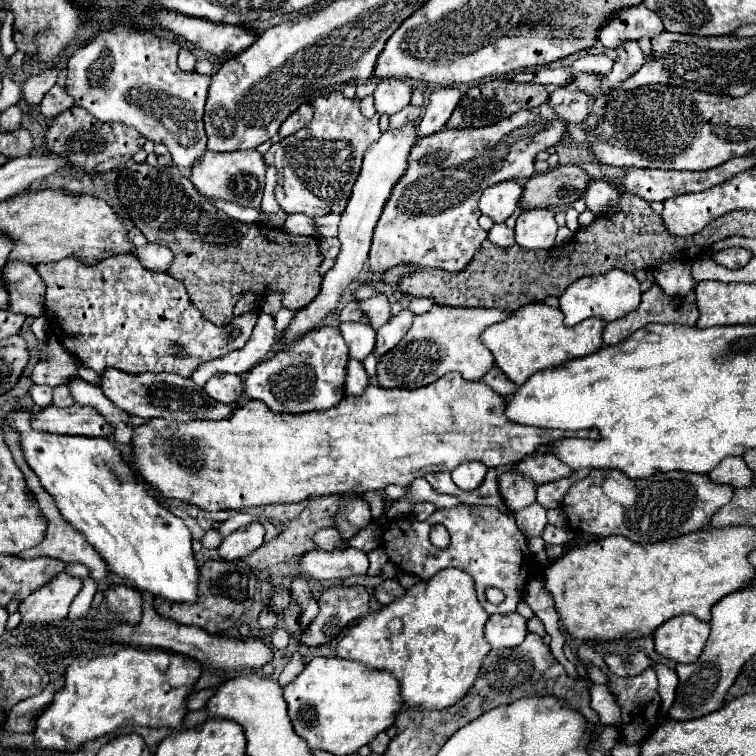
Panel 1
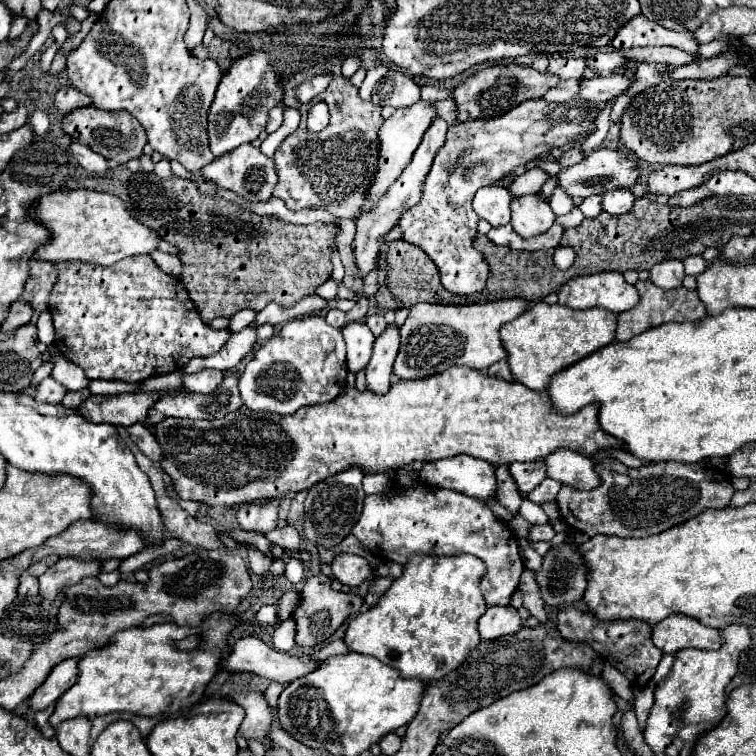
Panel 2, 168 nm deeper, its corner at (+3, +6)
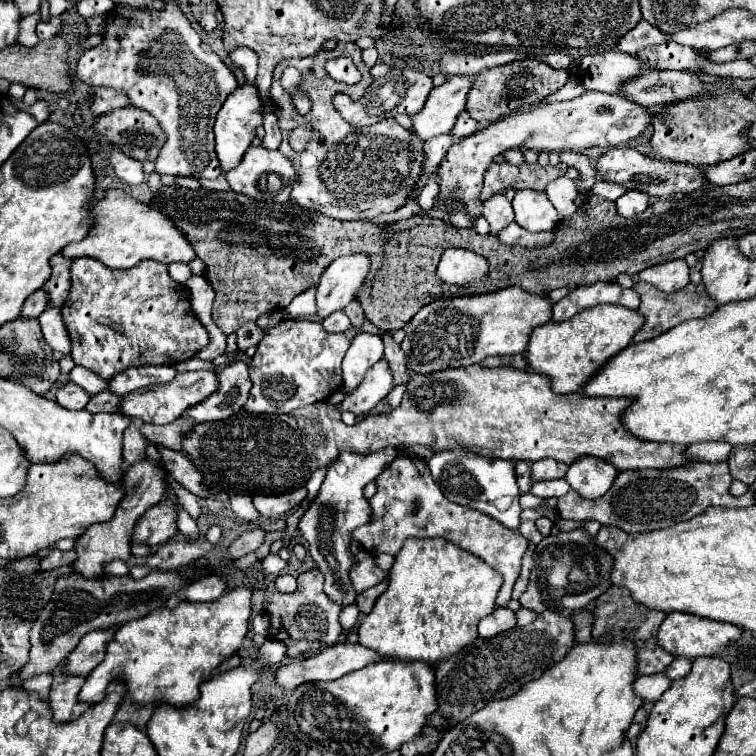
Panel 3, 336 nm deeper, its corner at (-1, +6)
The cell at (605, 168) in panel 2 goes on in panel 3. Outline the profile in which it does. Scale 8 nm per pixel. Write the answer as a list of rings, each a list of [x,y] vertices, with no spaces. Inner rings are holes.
[[[612,148],[612,150],[604,152],[596,160],[594,172],[596,172],[596,176],[600,176],[602,182],[622,184],[628,190],[640,190],[640,192],[646,192],[646,194],[658,196],[658,198],[670,198],[676,192],[688,194],[688,192],[694,192],[694,190],[702,188],[704,182],[706,182],[702,178],[702,170],[696,168],[696,166],[648,158],[648,156],[644,156],[644,154],[640,154],[638,150],[632,150],[632,148]]]

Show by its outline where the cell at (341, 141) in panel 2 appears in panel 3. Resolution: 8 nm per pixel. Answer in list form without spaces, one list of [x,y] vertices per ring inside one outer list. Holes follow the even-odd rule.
[[[336,44],[334,50],[318,52],[304,60],[286,60],[280,62],[274,70],[272,78],[272,96],[278,102],[278,118],[282,126],[282,144],[280,152],[292,162],[296,168],[296,182],[290,192],[290,200],[306,210],[314,210],[338,220],[360,220],[360,218],[376,218],[380,214],[392,212],[394,206],[402,204],[414,188],[422,166],[422,144],[414,134],[406,128],[398,126],[394,120],[382,120],[366,128],[356,128],[348,124],[332,106],[332,96],[336,92],[348,94],[352,100],[360,100],[366,94],[370,84],[370,70],[362,62],[362,50],[356,44]],[[350,56],[358,70],[362,72],[362,80],[358,84],[340,84],[326,76],[324,64],[330,58]],[[289,66],[302,72],[300,90],[308,94],[312,108],[308,114],[298,114],[290,94],[282,88],[280,78]],[[312,122],[314,124],[314,140],[302,152],[294,152],[288,144],[288,134],[296,126]]]

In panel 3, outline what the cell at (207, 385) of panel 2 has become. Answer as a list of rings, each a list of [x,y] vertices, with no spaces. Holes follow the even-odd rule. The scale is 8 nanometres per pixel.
[[[208,370],[178,372],[176,378],[168,384],[158,384],[158,386],[150,386],[146,390],[134,390],[134,392],[126,394],[120,402],[118,412],[126,414],[130,418],[136,416],[142,422],[150,422],[150,424],[168,424],[168,422],[174,422],[186,408],[202,402],[216,390],[218,390],[218,376],[214,372],[208,372]]]

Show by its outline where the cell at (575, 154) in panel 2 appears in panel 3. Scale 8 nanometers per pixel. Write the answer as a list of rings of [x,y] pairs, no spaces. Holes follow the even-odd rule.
[[[496,162],[490,166],[490,170],[484,176],[484,188],[482,188],[482,200],[494,196],[494,194],[504,194],[510,188],[516,190],[536,190],[542,192],[554,178],[560,178],[566,174],[570,166],[560,162],[558,166],[548,164],[546,168],[540,168],[538,164],[522,164],[522,166],[512,166],[510,162]]]

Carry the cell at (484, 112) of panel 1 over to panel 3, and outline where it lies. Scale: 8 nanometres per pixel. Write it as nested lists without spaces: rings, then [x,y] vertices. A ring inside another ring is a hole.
[[[522,58],[504,66],[482,70],[476,76],[474,86],[468,92],[466,110],[478,122],[496,122],[498,118],[510,116],[534,102],[544,100],[546,96],[558,92],[568,82],[568,70],[554,70],[544,60]]]

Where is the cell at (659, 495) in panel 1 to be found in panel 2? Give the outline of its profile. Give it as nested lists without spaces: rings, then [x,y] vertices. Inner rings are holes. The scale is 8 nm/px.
[[[608,462],[596,464],[596,470],[602,478],[602,484],[598,488],[576,490],[572,486],[562,486],[556,496],[562,518],[572,528],[588,536],[606,534],[622,538],[644,538],[660,534],[698,516],[706,508],[726,508],[732,494],[736,492],[726,474],[702,468],[700,464],[658,462],[642,466],[638,470],[628,470],[628,476],[632,478],[632,484],[628,488],[620,488],[614,484]]]

